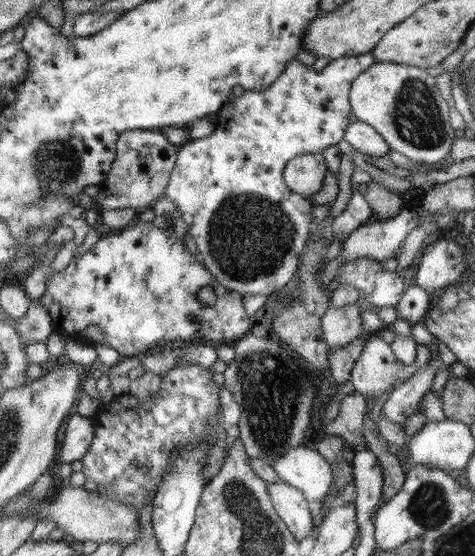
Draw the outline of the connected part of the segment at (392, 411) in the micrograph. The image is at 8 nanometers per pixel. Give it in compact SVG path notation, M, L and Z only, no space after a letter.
M432 352L430 366L417 368L415 374L401 384L396 384L383 405L381 414L394 424L404 426L405 420L419 409L422 397L430 391L432 380L443 364L438 360L438 354Z

